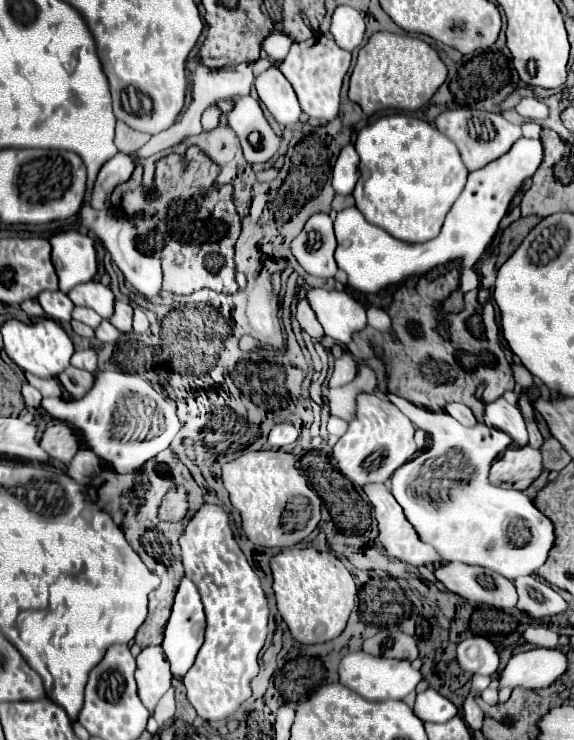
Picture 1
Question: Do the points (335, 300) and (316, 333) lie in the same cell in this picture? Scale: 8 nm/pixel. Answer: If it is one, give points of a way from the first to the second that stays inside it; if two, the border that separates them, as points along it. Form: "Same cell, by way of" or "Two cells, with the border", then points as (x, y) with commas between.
Two cells, with the border (302, 294), (307, 298), (313, 313), (315, 313), (315, 317), (317, 317), (317, 321), (323, 327), (324, 335)

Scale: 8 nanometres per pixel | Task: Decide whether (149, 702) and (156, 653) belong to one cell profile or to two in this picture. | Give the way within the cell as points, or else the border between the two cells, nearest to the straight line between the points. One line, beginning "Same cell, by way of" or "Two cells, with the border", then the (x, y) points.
Same cell, by way of (152, 678)

